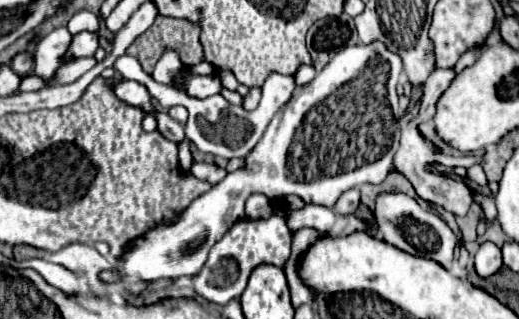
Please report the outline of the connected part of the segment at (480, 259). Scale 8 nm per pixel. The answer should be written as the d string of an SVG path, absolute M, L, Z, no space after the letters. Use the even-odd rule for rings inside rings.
M491 242L481 244L475 254L475 272L481 278L487 278L487 276L493 276L501 266L503 266L501 250Z

